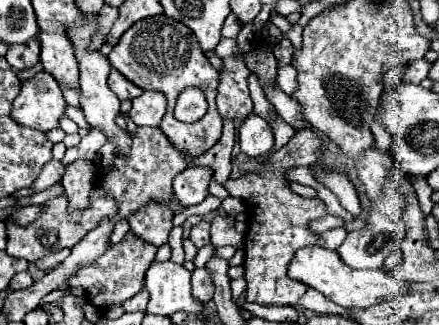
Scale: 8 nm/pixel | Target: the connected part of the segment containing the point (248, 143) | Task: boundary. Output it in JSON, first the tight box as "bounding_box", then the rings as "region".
{"bounding_box":[238,113,274,157],"region":[[[252,113],[242,121],[238,129],[238,141],[240,141],[242,153],[250,157],[262,157],[272,149],[274,135],[270,125],[262,117]]]}

